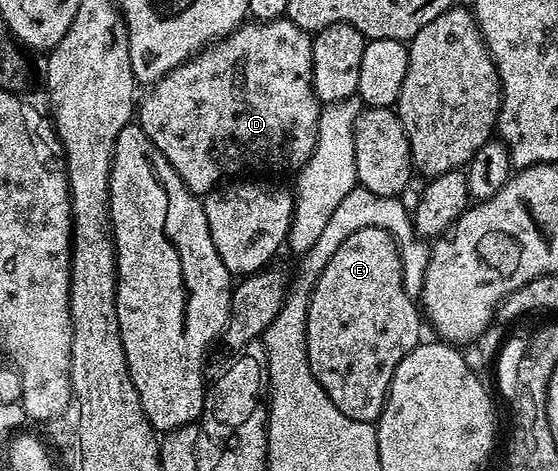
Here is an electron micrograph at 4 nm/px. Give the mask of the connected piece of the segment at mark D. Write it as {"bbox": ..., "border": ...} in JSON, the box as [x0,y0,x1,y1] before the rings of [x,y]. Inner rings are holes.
{"bbox":[136,18,320,194],"border":[[[289,18],[281,20],[264,20],[261,22],[246,22],[234,29],[229,36],[222,37],[213,46],[207,46],[194,55],[191,60],[184,61],[176,66],[164,78],[160,78],[149,89],[146,97],[141,97],[136,108],[136,122],[152,138],[156,150],[164,158],[168,158],[170,165],[180,174],[180,178],[191,192],[205,194],[214,191],[218,180],[227,172],[230,178],[234,178],[237,172],[262,172],[267,168],[270,172],[292,172],[297,173],[299,169],[308,162],[314,147],[317,144],[318,113],[320,101],[314,92],[312,82],[312,46],[314,45],[311,33],[305,32],[300,26],[296,26]]]}

